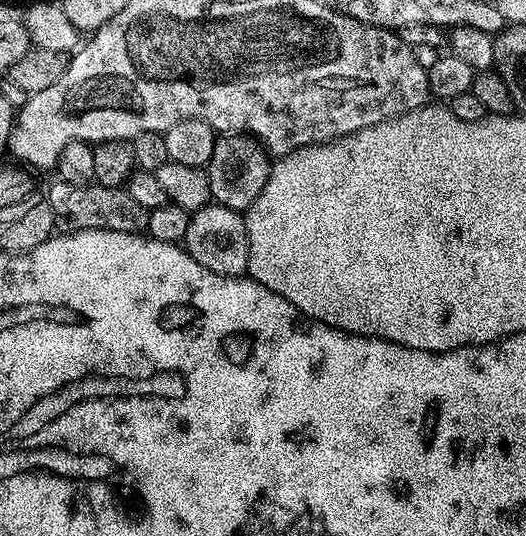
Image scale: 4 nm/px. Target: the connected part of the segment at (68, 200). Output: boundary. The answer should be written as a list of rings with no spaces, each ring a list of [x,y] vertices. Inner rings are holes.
[[[54,180],[54,185],[47,190],[47,196],[53,212],[53,224],[58,234],[78,233],[79,231],[119,231],[120,233],[144,234],[149,227],[149,210],[131,199],[128,188],[103,187],[96,183],[72,185],[66,181]]]

